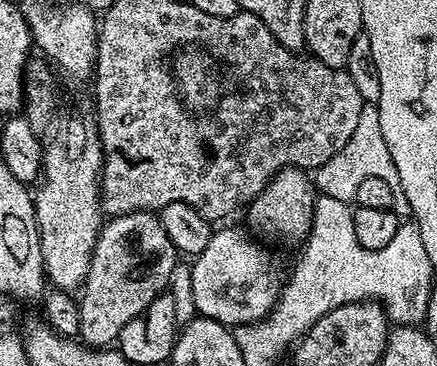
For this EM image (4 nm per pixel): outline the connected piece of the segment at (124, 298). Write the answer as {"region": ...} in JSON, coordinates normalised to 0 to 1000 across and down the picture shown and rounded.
{"region":[[[355,579],[249,590],[229,617],[201,749],[178,811],[181,929],[213,954],[272,934],[279,893],[288,893],[307,861],[325,861],[325,850],[382,792],[389,740],[398,740],[405,719],[403,680]]]}

